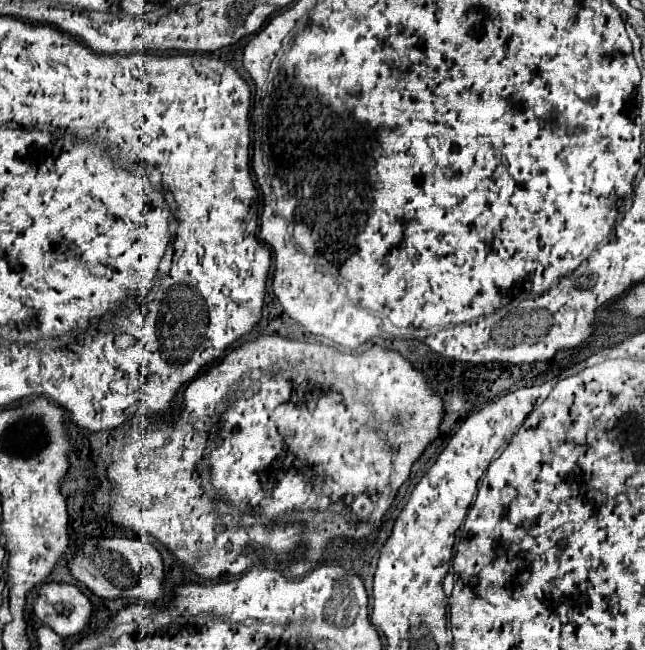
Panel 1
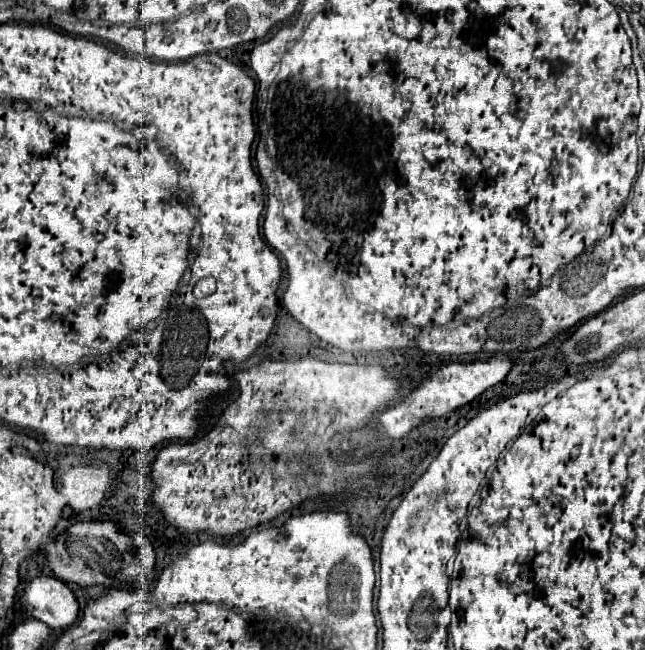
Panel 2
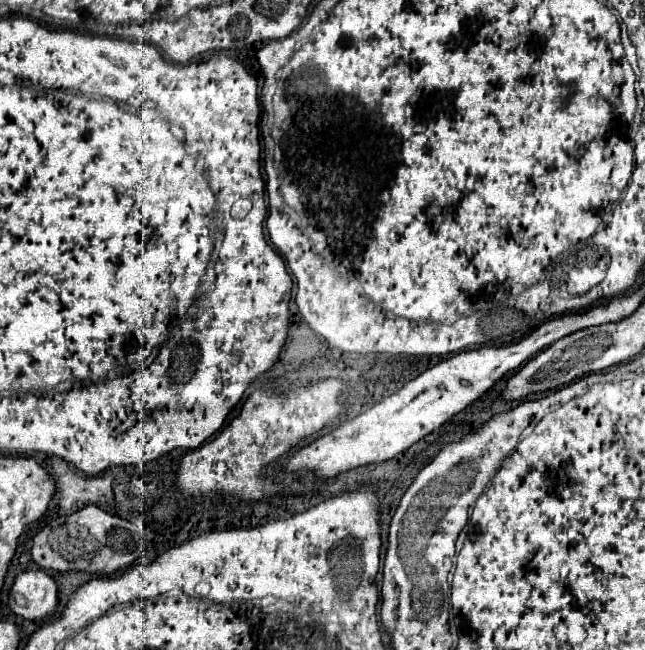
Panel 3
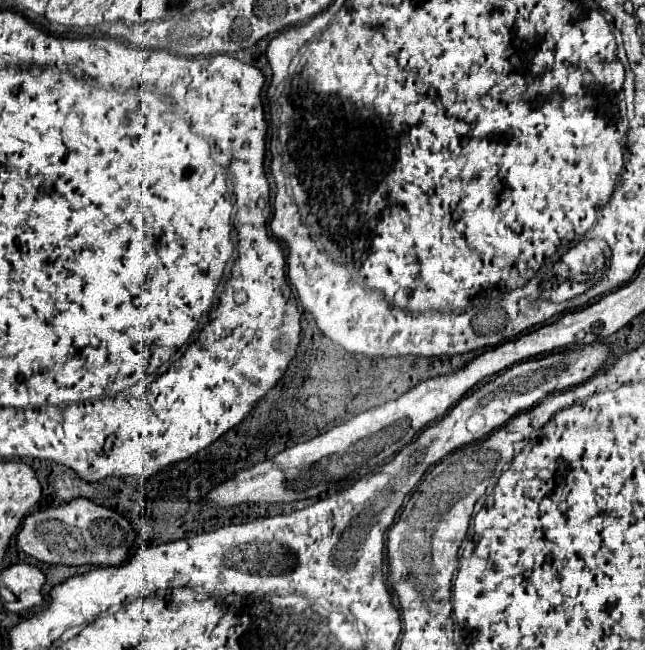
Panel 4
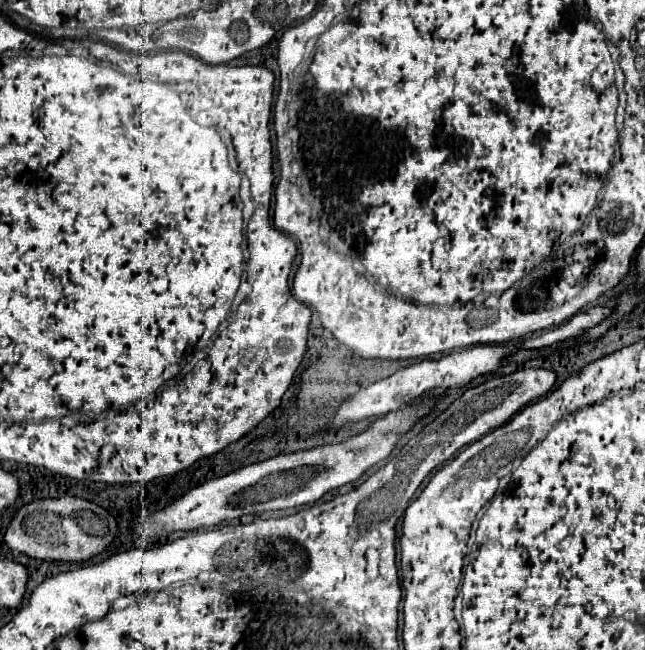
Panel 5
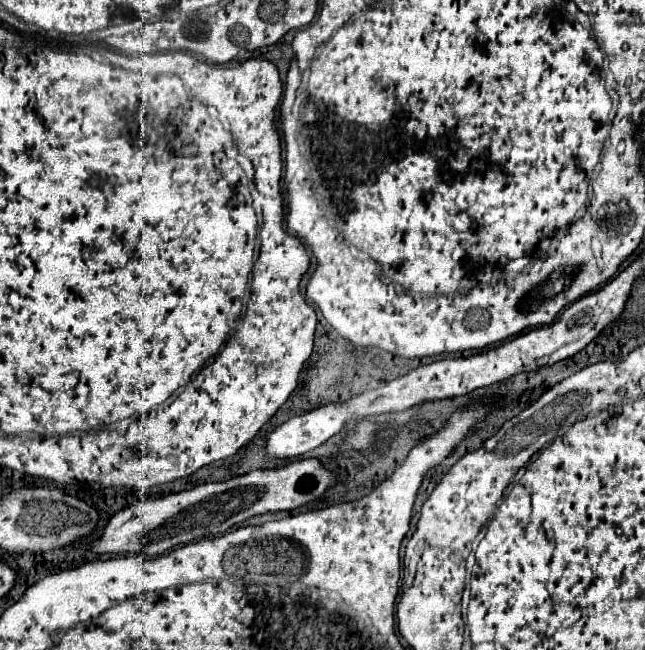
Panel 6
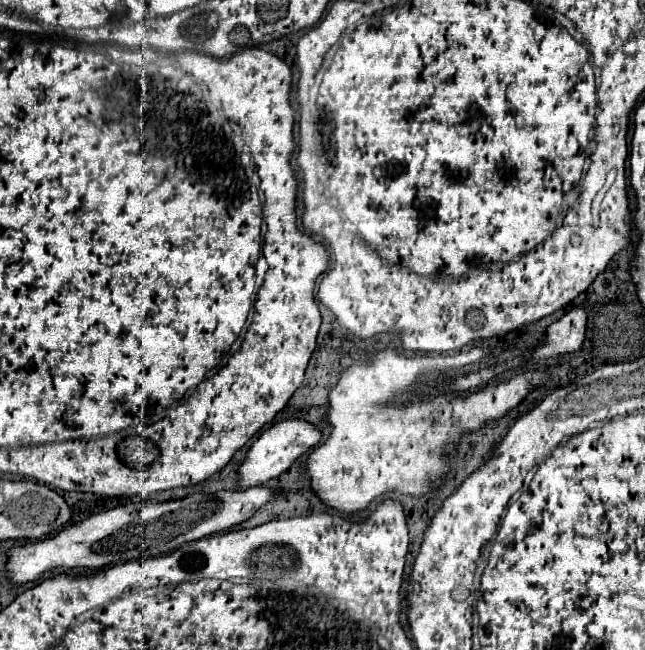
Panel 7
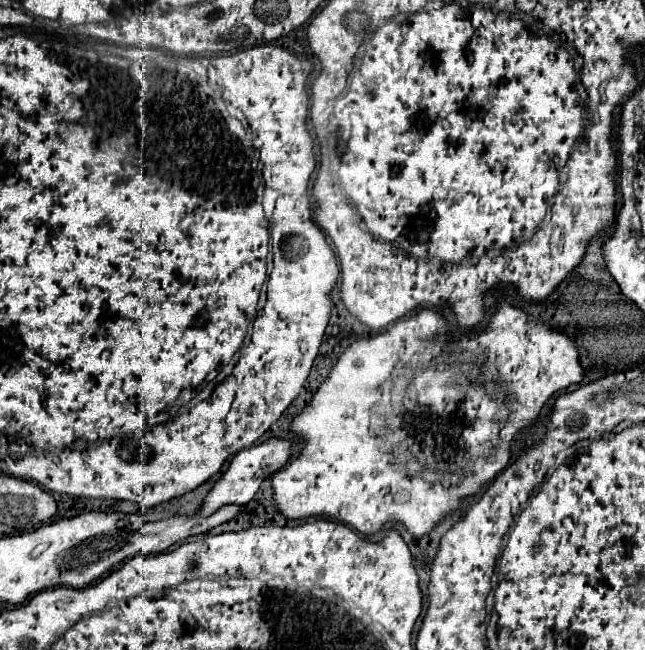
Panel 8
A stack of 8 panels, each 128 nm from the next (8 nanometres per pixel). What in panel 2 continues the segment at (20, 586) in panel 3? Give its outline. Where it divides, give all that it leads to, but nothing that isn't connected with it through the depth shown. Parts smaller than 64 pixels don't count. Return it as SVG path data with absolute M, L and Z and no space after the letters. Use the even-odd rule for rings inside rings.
M54 576L32 578L24 588L22 604L30 616L54 630L64 630L78 618L78 602L72 590Z

